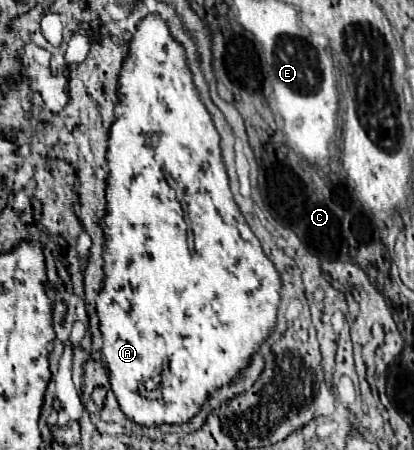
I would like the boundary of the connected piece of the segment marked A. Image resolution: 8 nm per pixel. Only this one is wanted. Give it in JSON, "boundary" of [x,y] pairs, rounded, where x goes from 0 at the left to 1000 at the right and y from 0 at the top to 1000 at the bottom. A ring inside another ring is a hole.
{"boundary":[[[357,36],[333,58],[329,84],[319,84],[314,120],[300,133],[295,164],[290,164],[290,236],[280,271],[266,284],[266,329],[261,329],[261,364],[266,364],[266,400],[261,400],[261,480],[251,484],[251,529],[256,529],[256,560],[251,560],[251,604],[256,604],[256,631],[251,649],[242,649],[237,702],[242,702],[242,738],[251,751],[251,800],[266,831],[271,867],[290,893],[295,916],[319,929],[329,942],[348,947],[377,947],[377,942],[440,942],[454,938],[493,893],[493,884],[517,871],[517,862],[551,853],[594,809],[609,782],[623,778],[628,760],[657,738],[667,716],[667,684],[676,671],[676,618],[662,596],[662,587],[638,569],[628,538],[599,507],[589,480],[580,476],[556,413],[551,391],[531,351],[531,307],[512,276],[507,253],[488,236],[478,204],[464,187],[464,164],[449,151],[444,111],[440,102],[406,76],[396,49],[382,36]],[[444,429],[444,449],[454,449],[454,480],[459,480],[459,507],[444,489],[444,467],[435,458],[432,431]],[[406,800],[406,862],[386,867],[386,827],[391,809]]]}

